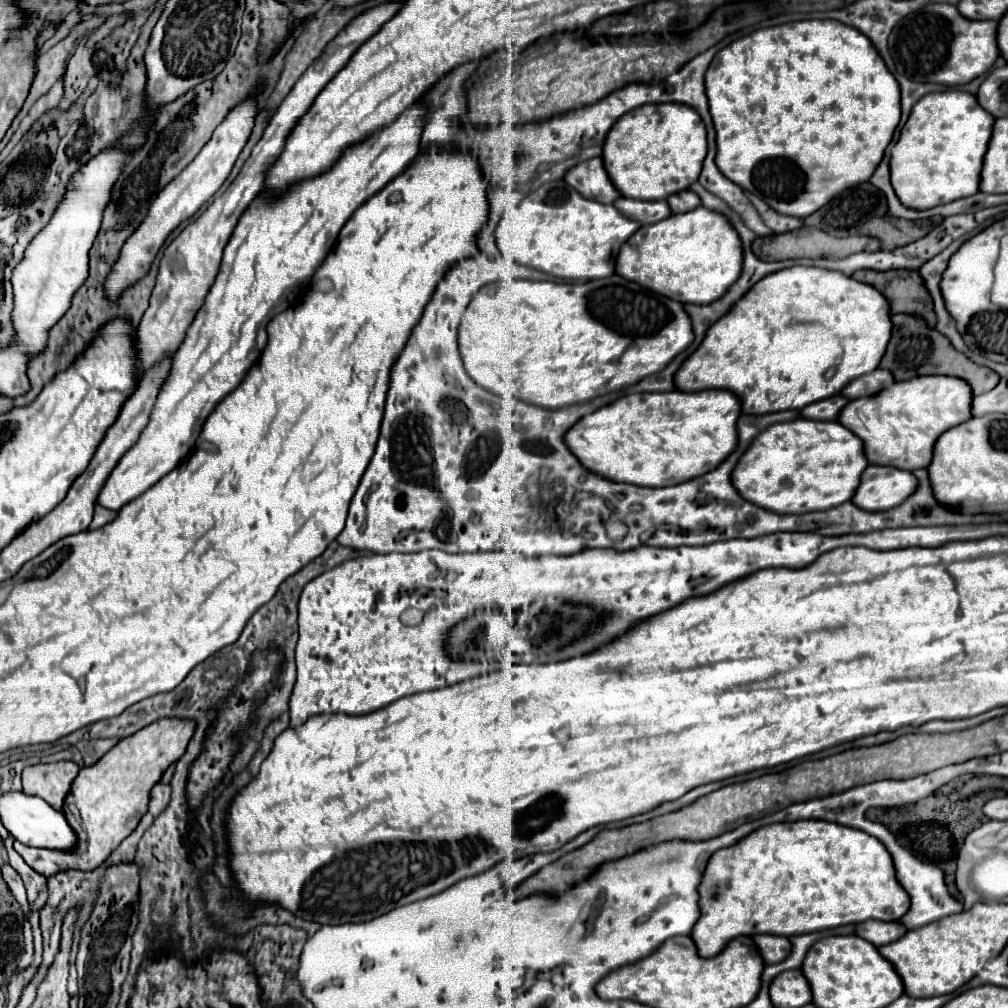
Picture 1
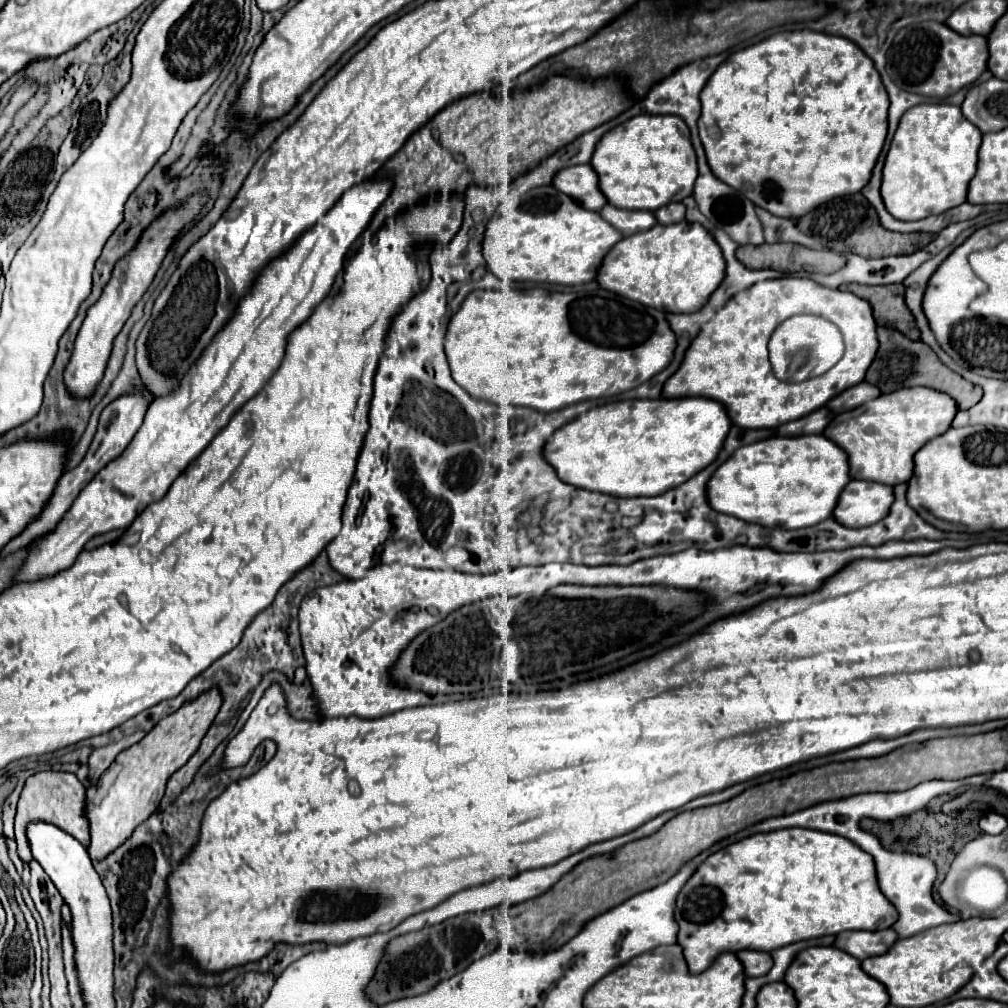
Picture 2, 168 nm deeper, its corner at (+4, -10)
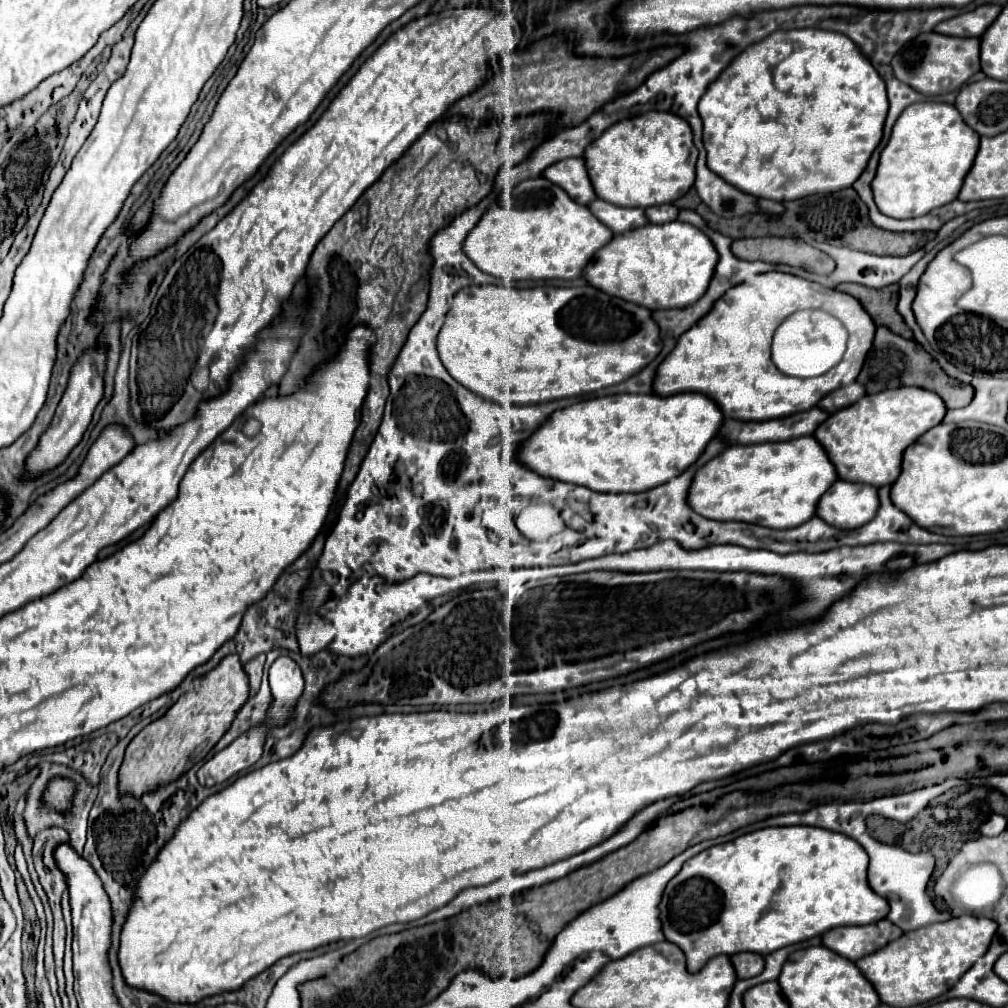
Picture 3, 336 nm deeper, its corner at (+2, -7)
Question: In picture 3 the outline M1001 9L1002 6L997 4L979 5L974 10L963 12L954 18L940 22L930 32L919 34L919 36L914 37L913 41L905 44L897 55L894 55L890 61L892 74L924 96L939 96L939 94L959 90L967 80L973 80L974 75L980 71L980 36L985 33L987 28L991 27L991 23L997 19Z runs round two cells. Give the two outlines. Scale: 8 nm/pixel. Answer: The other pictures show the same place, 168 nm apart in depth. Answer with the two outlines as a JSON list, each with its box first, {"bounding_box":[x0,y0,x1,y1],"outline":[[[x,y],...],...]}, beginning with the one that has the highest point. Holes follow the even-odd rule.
[{"bounding_box":[933,4,1002,38],"outline":[[[997,4],[979,5],[974,10],[963,12],[937,24],[933,32],[953,37],[980,38],[1001,12],[1002,6]]]},{"bounding_box":[890,32,980,96],"outline":[[[925,32],[914,37],[890,61],[891,72],[904,84],[924,96],[939,96],[959,90],[980,71],[980,38],[953,37]]]}]

